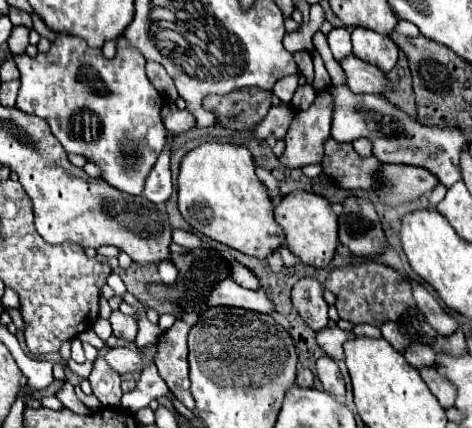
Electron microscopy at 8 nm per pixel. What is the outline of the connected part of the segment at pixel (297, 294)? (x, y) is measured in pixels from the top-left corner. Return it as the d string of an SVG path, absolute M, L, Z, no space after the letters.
M303 278L293 286L293 306L315 332L327 326L327 302L323 300L321 284L315 278Z

